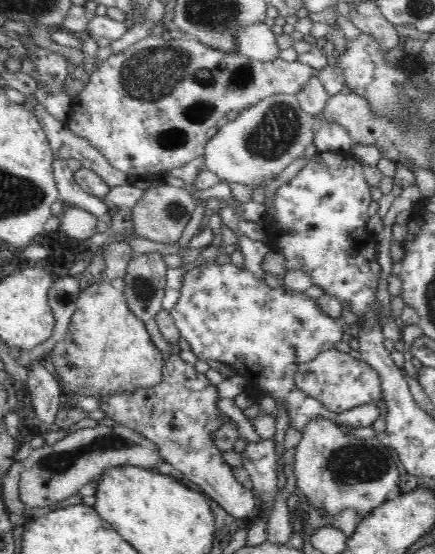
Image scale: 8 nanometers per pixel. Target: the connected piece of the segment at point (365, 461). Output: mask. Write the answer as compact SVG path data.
M327 418L311 419L303 427L302 439L294 456L297 492L303 502L309 501L309 505L319 511L321 518L330 520L329 528L337 528L333 520L347 508L353 508L360 520L365 520L375 512L375 508L385 504L389 492L400 480L399 463L387 443L377 437L361 439L347 436L339 427Z

